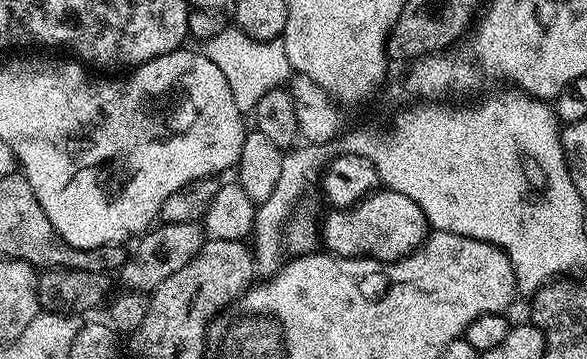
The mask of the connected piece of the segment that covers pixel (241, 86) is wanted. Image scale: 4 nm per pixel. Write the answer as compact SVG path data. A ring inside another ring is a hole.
M228 25L222 28L217 35L210 36L208 44L202 47L202 53L207 59L214 61L214 65L218 65L218 70L225 75L226 85L230 85L230 93L234 97L234 105L238 105L241 113L255 112L258 101L262 101L265 93L270 93L270 89L287 84L294 74L290 65L290 57L286 57L286 49L280 39L271 39L269 43L258 41L242 33L235 25Z

